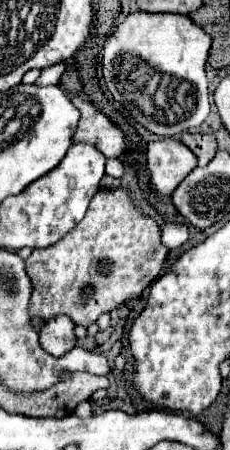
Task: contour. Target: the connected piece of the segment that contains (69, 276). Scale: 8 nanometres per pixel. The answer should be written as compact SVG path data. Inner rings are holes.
M100 189L90 201L84 219L72 231L68 231L58 243L50 247L34 249L32 255L26 259L26 271L34 285L30 299L30 315L34 319L46 321L54 315L64 313L72 317L76 325L90 327L102 313L108 313L120 307L124 301L138 297L160 275L166 255L168 249L160 243L160 229L156 221L152 217L146 217L132 203L130 193L124 189Z

